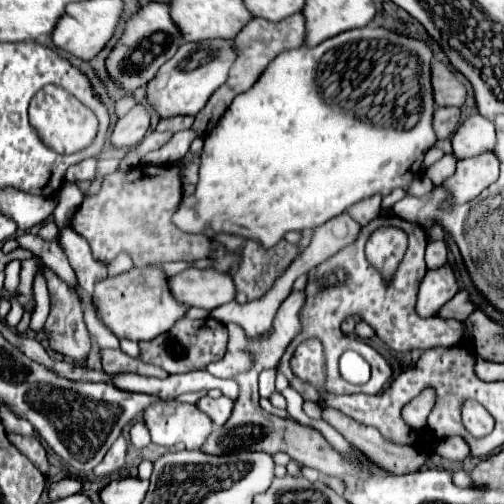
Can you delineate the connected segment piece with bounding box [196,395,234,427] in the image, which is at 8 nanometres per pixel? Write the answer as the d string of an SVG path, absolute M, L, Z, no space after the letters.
M202 397L198 403L196 403L204 413L208 413L208 417L214 421L214 425L222 427L228 419L230 419L230 413L234 409L234 401L228 399L228 397L218 397L218 399L212 399L212 397Z

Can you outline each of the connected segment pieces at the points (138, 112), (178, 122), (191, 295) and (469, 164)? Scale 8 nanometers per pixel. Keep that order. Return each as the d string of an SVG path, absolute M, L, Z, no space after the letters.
M136 105L134 109L130 109L118 123L116 129L112 131L112 145L116 147L136 147L144 135L150 129L150 119L152 119L152 111L148 105Z
M176 115L168 119L160 119L156 131L184 131L192 127L192 121L194 121L192 115Z
M186 269L178 275L172 275L168 283L170 283L170 291L174 293L174 297L192 307L202 307L202 309L212 311L212 309L236 299L234 279L228 273L218 273L216 269Z
M484 153L472 159L458 161L456 173L444 181L444 187L454 195L454 201L466 203L478 197L496 179L498 159L494 153Z

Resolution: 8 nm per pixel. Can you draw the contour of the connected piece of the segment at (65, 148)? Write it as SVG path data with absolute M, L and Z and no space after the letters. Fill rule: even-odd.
M46 85L34 95L34 99L30 101L30 123L38 129L42 141L58 153L78 153L92 145L98 133L96 115L58 85Z

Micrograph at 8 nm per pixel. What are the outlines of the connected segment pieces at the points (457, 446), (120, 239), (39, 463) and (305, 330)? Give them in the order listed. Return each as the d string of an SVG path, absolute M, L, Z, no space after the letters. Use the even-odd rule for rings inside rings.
M456 435L456 437L442 439L436 447L436 453L446 459L452 459L452 461L462 461L470 453L470 447L466 445L466 441L462 437Z
M188 151L180 163L170 167L134 167L104 175L100 191L82 201L70 227L92 245L94 259L102 265L110 265L122 251L132 257L134 267L208 259L212 253L210 239L206 235L184 233L172 223L172 215L182 201L182 171L186 165L198 161L200 155Z
M8 433L8 439L40 469L40 473L44 473L44 477L48 477L50 463L46 459L46 449L36 435L28 437L28 435L18 435L18 433Z
M377 217L366 227L362 227L358 239L350 245L346 245L344 249L340 249L336 255L328 257L326 261L322 261L318 267L314 267L308 275L308 287L306 287L306 309L302 311L302 333L290 343L290 347L286 349L284 357L280 359L278 369L288 377L290 387L294 387L304 401L314 401L318 403L322 399L322 395L318 395L318 389L314 389L314 385L302 381L300 377L294 375L294 371L290 369L290 359L294 355L294 349L304 341L304 339L320 339L324 345L324 391L326 393L368 393L368 395L376 395L380 393L386 383L392 377L392 369L388 367L386 359L374 351L370 345L360 345L358 339L350 339L342 333L340 325L348 315L358 315L364 321L368 321L374 329L376 335L394 351L412 351L412 349L450 349L460 345L466 339L466 329L464 325L456 323L454 319L424 319L416 313L416 295L418 295L418 285L422 281L422 277L426 275L426 263L424 263L424 249L426 249L426 231L418 229L418 225L404 221L400 217ZM380 227L398 227L404 229L408 235L408 249L406 255L402 259L402 263L398 265L398 269L394 271L394 275L386 281L381 273L377 271L366 259L364 255L364 245L368 241L368 237L372 235L372 231ZM352 349L356 353L360 353L372 367L372 377L368 383L364 385L352 385L348 381L342 379L342 375L338 373L338 359L340 355Z

